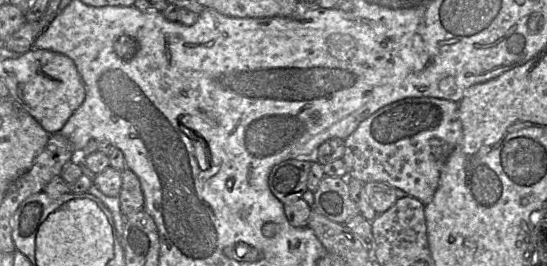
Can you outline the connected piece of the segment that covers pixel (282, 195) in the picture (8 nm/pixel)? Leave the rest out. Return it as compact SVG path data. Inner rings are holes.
M315 156L309 159L289 159L276 164L269 174L269 188L283 204L290 203L290 195L308 190L308 176Z

